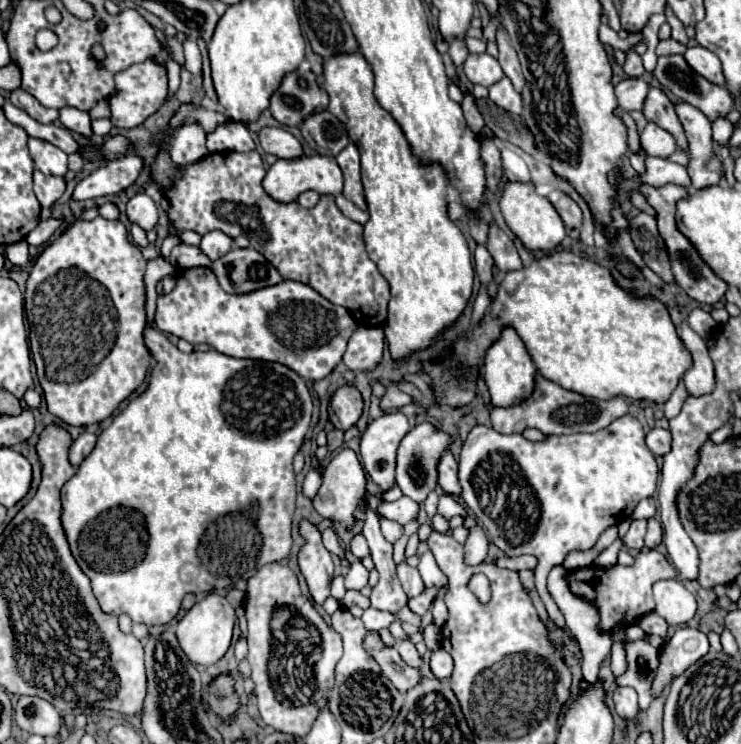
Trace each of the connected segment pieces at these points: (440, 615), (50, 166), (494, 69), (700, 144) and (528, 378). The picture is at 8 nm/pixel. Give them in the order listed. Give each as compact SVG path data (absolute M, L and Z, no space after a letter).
M438 595L438 597L434 599L434 603L432 603L432 617L434 617L434 623L436 623L438 627L442 627L442 625L446 623L446 619L448 619L448 609L446 609L446 605L444 605L442 595Z
M28 139L30 155L44 175L60 175L64 177L68 171L68 155L56 145L42 139Z
M470 53L464 63L464 73L472 83L478 83L484 87L498 83L504 77L504 71L502 71L498 59L494 59L488 53L480 53L480 55Z
M684 101L674 103L674 107L688 137L688 147L690 147L688 175L692 179L694 189L716 185L720 181L722 163L718 161L712 149L714 143L712 143L712 129L710 129L708 117Z
M504 329L502 337L488 349L486 353L486 365L484 365L484 381L490 393L490 405L492 407L512 407L516 403L522 403L524 399L528 399L528 395L532 395L536 383L536 367L524 347L524 343L520 341L520 337L516 335L514 329Z

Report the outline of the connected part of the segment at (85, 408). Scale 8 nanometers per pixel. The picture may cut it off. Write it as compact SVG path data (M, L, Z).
M100 215L92 221L76 221L36 259L24 295L30 323L30 351L44 389L46 407L66 425L88 427L108 419L144 383L150 363L150 351L142 339L146 327L144 271L146 259L140 247L128 241L124 223L108 221Z

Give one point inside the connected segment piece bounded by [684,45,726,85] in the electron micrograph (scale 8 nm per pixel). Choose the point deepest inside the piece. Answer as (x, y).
(704, 62)

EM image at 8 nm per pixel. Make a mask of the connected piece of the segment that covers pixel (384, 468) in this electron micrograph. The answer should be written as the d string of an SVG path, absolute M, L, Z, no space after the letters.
M396 411L374 419L362 435L362 465L368 477L380 487L380 491L386 491L394 485L396 449L408 431L410 423L406 415Z

